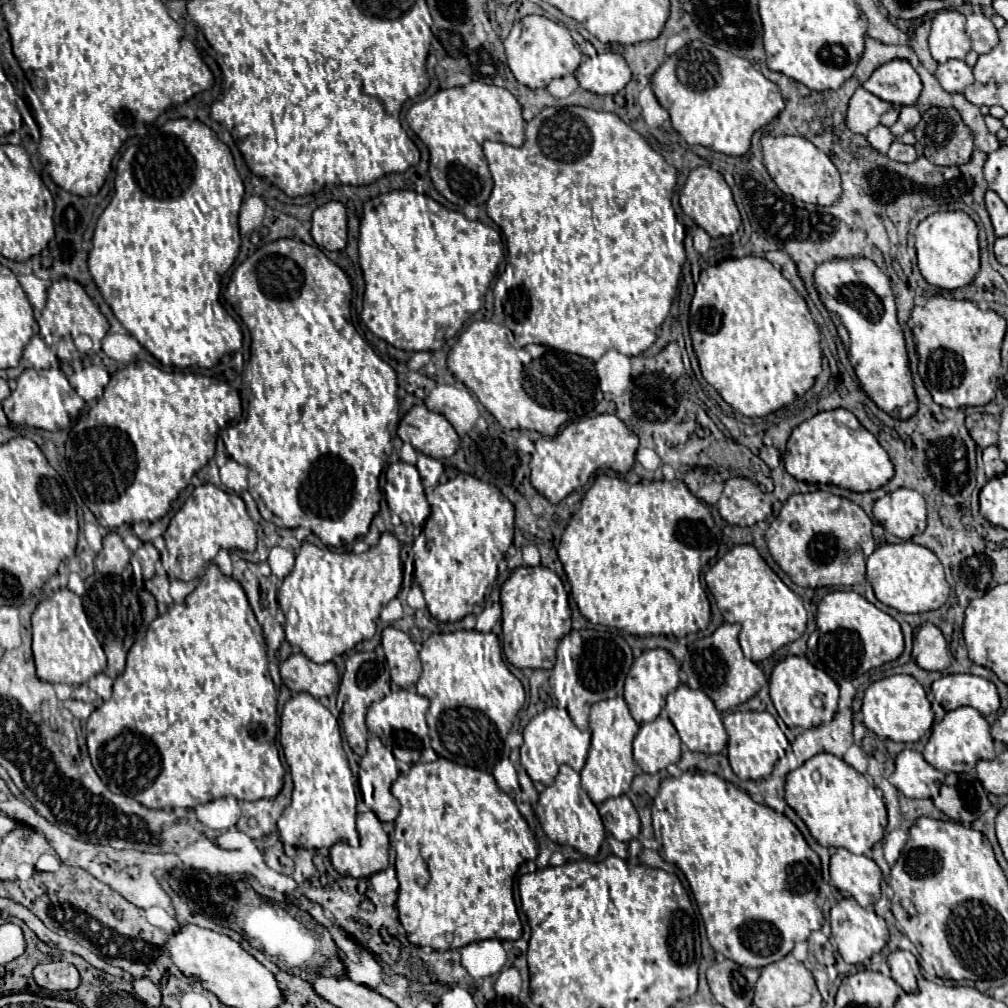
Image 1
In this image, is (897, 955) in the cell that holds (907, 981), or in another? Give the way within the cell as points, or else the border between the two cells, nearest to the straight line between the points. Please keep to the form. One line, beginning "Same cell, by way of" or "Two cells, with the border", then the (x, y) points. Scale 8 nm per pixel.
Same cell, by way of (909, 977)

